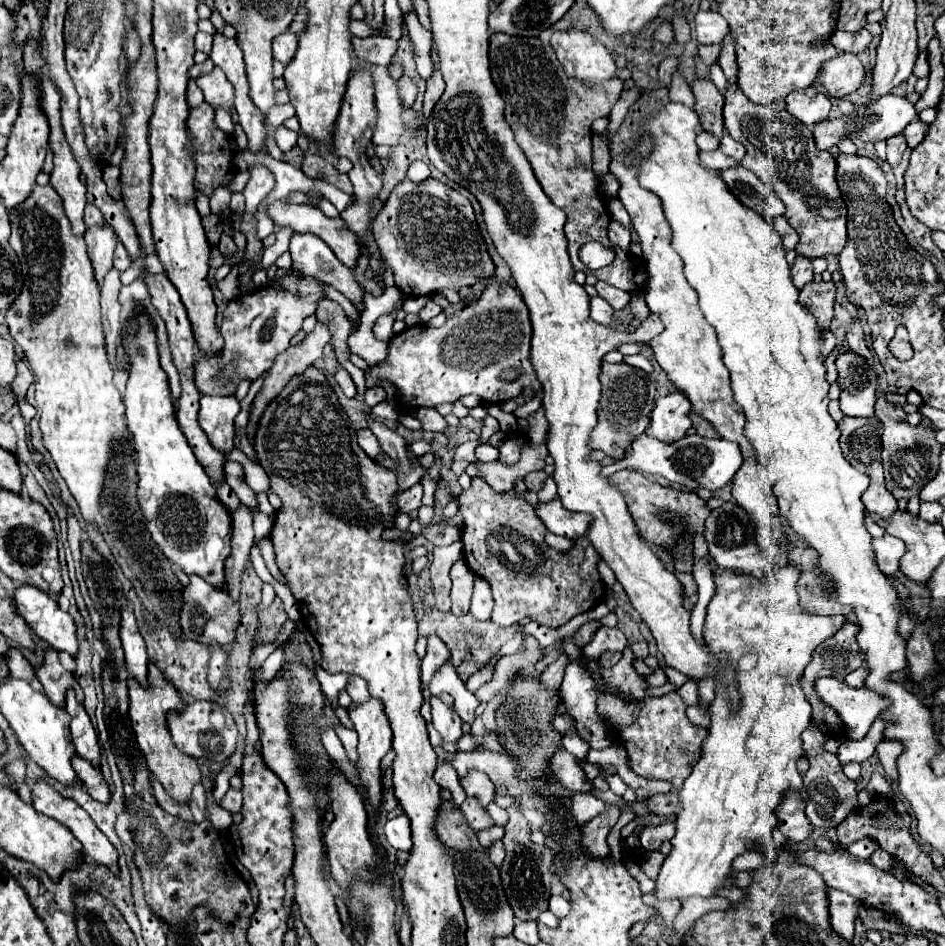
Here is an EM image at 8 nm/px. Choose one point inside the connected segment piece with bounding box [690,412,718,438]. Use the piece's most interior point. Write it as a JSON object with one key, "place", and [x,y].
{"place":[702,426]}

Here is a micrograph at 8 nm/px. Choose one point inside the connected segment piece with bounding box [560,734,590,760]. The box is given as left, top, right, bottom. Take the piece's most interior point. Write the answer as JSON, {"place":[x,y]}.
{"place":[575,744]}

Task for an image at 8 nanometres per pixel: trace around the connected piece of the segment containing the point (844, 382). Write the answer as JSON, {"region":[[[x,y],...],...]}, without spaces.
{"region":[[[848,352],[836,358],[838,368],[838,382],[842,386],[840,394],[840,408],[846,416],[874,416],[876,404],[876,388],[878,376],[876,372],[864,362],[864,358]]]}

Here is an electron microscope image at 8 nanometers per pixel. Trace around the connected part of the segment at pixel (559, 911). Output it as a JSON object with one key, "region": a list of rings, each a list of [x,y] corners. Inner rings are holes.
{"region":[[[552,896],[550,898],[550,910],[556,918],[564,918],[570,912],[570,902],[564,896]]]}

